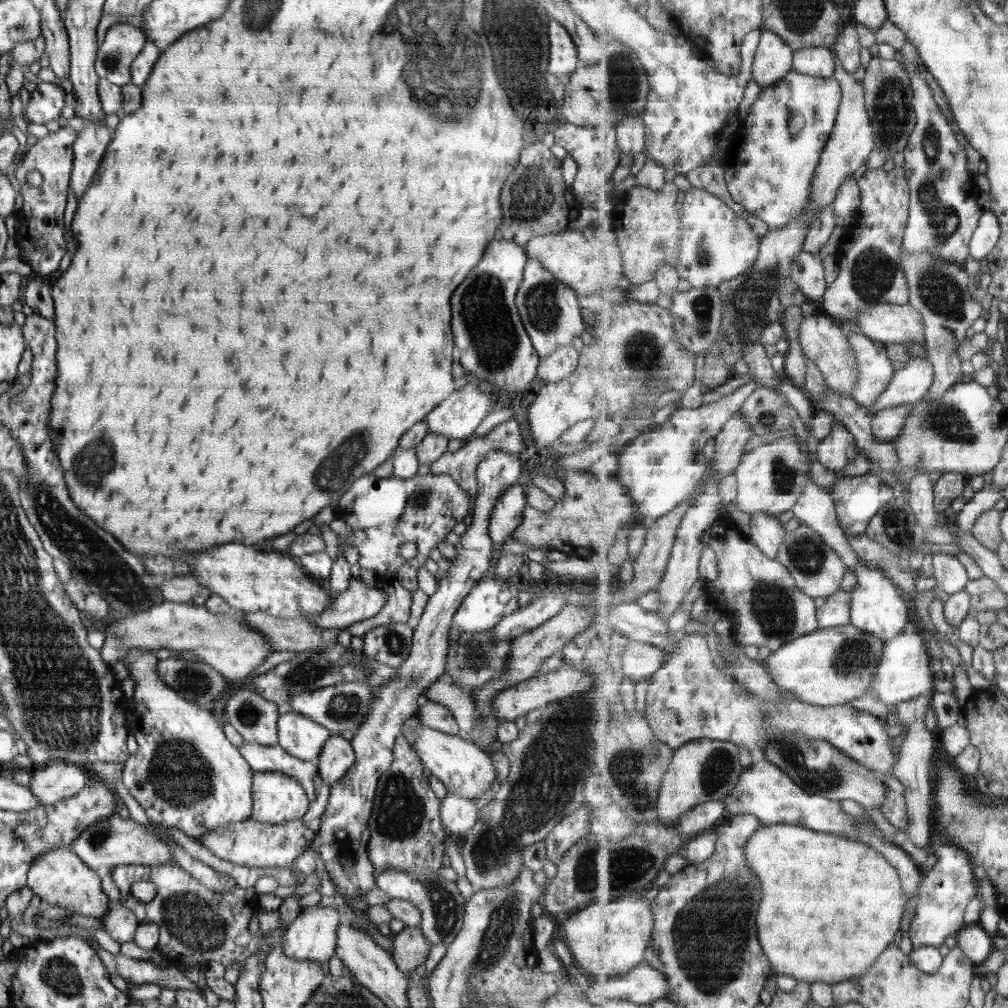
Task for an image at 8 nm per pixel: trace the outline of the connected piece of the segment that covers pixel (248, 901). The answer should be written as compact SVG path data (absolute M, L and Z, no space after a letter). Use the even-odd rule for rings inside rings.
M174 862L156 866L113 866L111 875L120 890L121 905L130 909L140 923L158 925L160 936L157 950L164 953L170 963L185 968L189 967L189 963L199 964L202 969L206 969L209 962L220 962L227 969L236 960L240 974L245 960L259 951L267 937L267 933L260 930L256 934L248 930L250 918L259 909L258 894L254 888L234 885L224 893L214 892ZM140 880L150 880L158 889L157 896L148 904L138 902L130 890L132 884Z

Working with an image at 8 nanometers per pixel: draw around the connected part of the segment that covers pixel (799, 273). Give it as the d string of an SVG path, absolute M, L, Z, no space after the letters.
M804 251L797 258L792 279L800 284L804 293L812 300L818 303L824 301L829 288L826 284L826 266L824 266L822 254Z

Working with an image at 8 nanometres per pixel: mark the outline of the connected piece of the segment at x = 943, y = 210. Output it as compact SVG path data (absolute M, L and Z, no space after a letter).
M920 73L913 74L916 89L915 107L919 123L905 151L906 174L910 178L912 209L904 246L911 251L932 251L958 261L966 270L971 254L971 242L985 216L980 204L983 193L970 168L967 146L960 142L956 120L952 120L937 99L935 88Z

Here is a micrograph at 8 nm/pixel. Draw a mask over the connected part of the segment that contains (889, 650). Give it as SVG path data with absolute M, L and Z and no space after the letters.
M910 622L908 628L896 637L887 642L884 660L880 662L880 667L876 671L876 680L872 686L870 694L876 696L889 708L894 705L914 700L924 694L937 693L937 673L932 668L932 656L928 650L928 641L917 627L916 622Z

